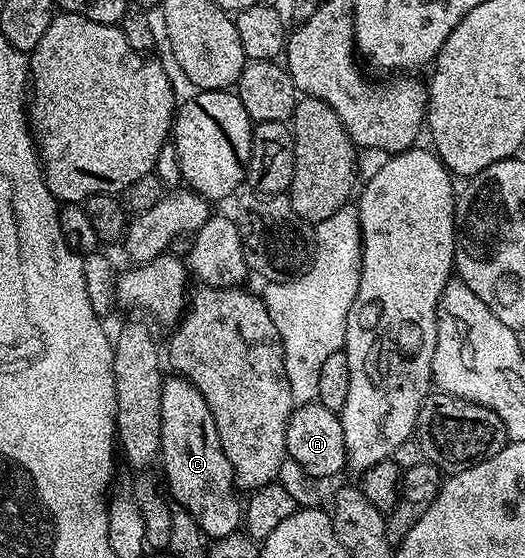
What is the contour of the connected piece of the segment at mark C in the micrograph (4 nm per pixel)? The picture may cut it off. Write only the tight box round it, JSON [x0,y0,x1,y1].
[159,374,243,540]

